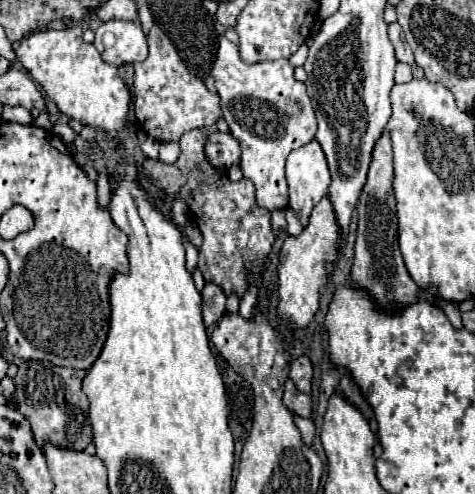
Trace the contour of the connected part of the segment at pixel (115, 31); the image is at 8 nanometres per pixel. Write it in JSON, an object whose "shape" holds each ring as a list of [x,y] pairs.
{"shape":[[[104,22],[96,30],[94,46],[98,48],[102,60],[116,68],[148,58],[148,44],[140,22]]]}

